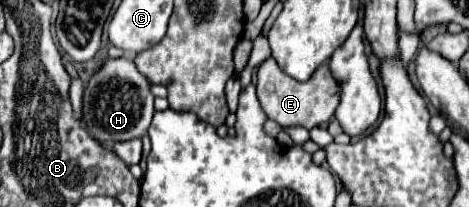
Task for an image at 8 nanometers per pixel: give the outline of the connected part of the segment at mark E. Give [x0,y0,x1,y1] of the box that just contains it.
[257,57,339,129]

